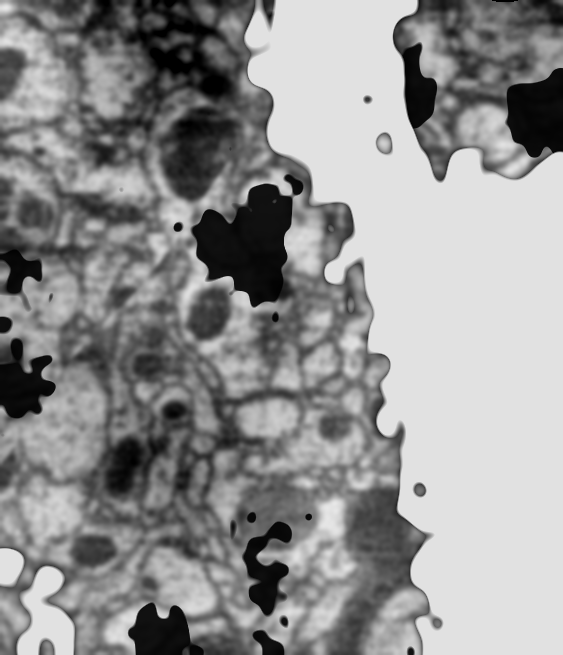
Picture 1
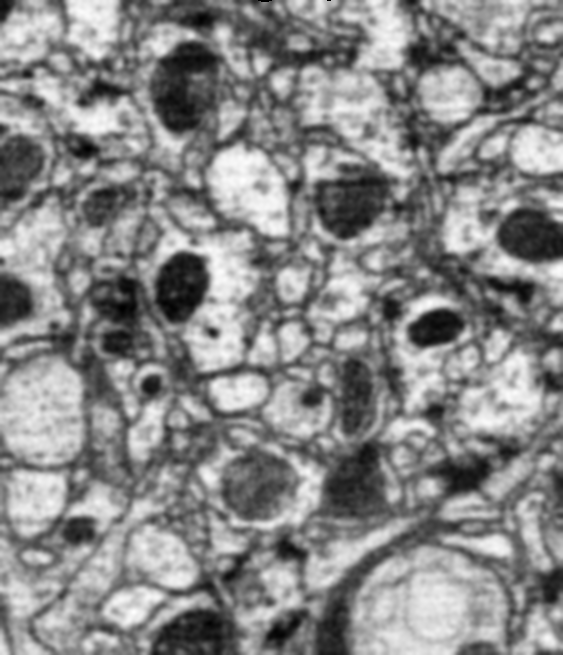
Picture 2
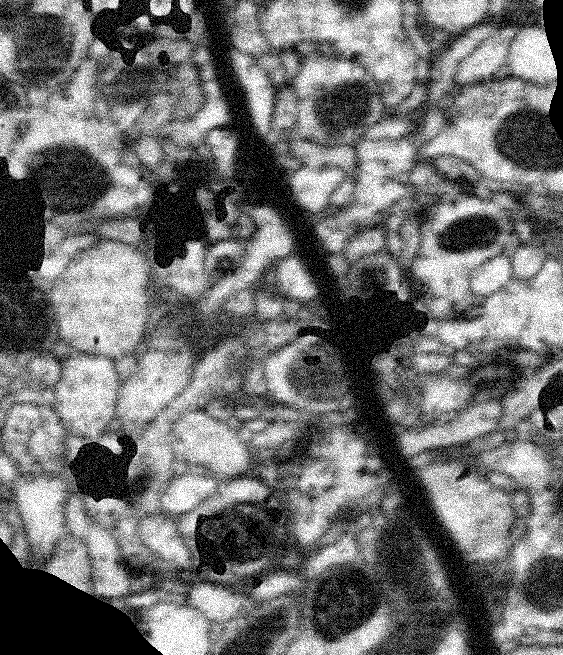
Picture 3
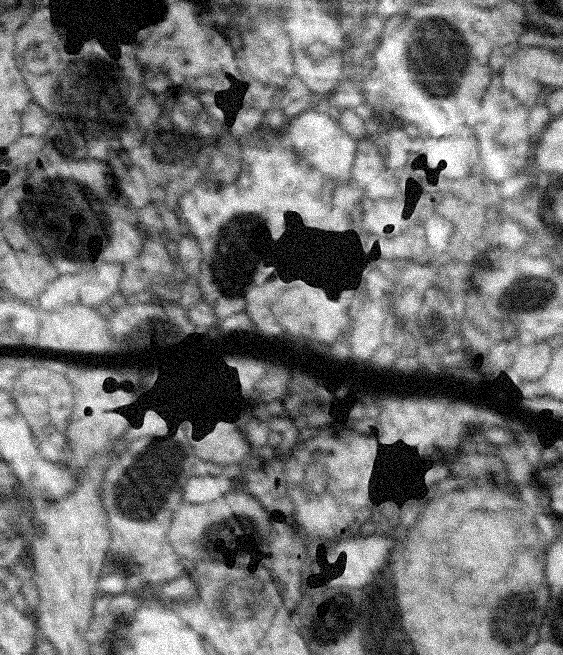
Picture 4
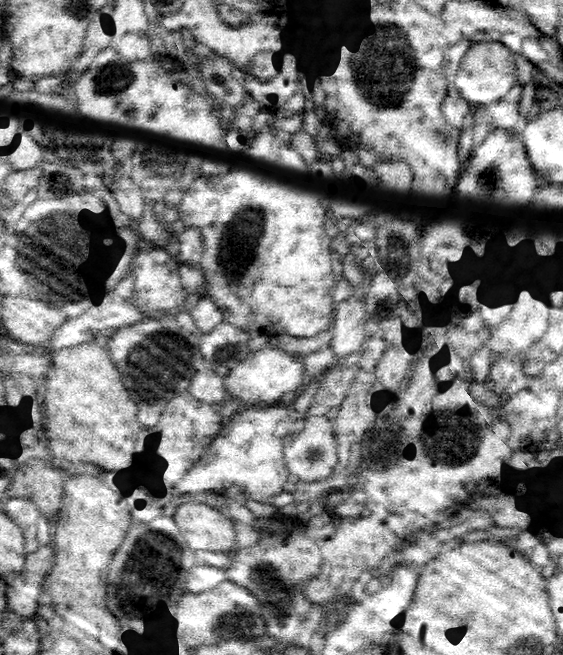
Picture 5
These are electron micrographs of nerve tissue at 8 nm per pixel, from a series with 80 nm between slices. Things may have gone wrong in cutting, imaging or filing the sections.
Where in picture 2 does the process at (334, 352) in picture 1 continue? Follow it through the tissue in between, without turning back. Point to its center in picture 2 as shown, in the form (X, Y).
(294, 337)

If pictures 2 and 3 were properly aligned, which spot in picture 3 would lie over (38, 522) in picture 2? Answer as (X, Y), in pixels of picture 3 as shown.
(91, 407)

